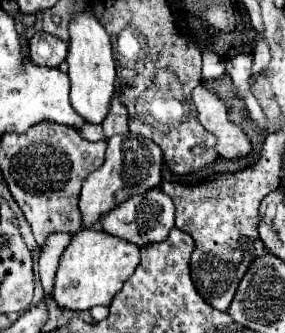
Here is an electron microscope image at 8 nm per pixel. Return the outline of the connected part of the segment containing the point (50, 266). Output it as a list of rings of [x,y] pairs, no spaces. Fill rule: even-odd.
[[[50,234],[44,242],[44,246],[40,248],[40,258],[38,258],[40,280],[42,280],[46,294],[52,294],[50,288],[52,288],[52,282],[54,282],[54,272],[56,272],[58,260],[60,260],[64,248],[68,246],[68,242],[70,242],[68,234]]]

